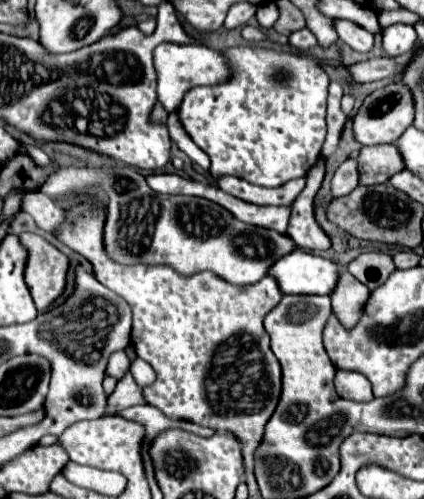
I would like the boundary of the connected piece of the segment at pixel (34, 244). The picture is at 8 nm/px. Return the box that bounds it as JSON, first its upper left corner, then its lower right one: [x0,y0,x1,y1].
[18,233,68,313]

